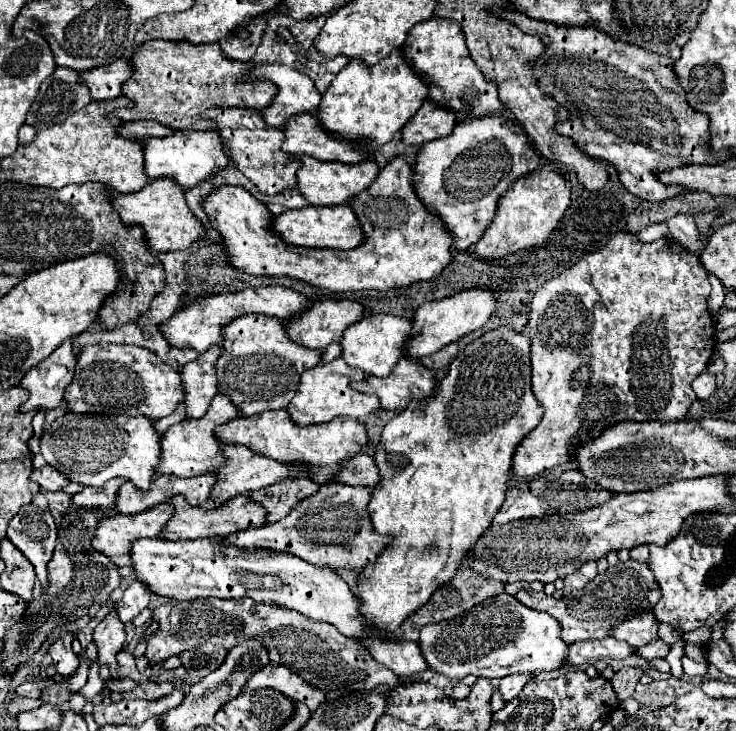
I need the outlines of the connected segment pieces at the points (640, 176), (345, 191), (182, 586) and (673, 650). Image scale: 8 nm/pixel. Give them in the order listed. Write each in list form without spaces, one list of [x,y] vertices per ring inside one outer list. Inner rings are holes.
[[[493,9],[493,13],[513,21],[519,29],[523,29],[523,33],[541,37],[541,41],[547,45],[543,57],[539,57],[535,63],[535,77],[539,77],[539,85],[547,95],[555,97],[569,109],[569,119],[555,127],[561,135],[575,139],[579,149],[587,155],[615,165],[625,189],[645,201],[663,203],[685,193],[685,187],[681,185],[665,185],[659,181],[659,173],[663,169],[685,167],[689,163],[707,163],[707,157],[711,155],[709,117],[691,109],[687,103],[687,93],[679,83],[671,57],[623,43],[595,27],[559,27],[509,9]]]
[[[301,155],[301,163],[303,165],[297,173],[297,185],[311,205],[345,205],[347,201],[357,197],[361,191],[365,191],[371,185],[371,181],[375,181],[379,175],[379,165],[375,163],[375,159],[349,165],[339,161],[325,163],[325,161],[317,161],[307,155]]]
[[[205,537],[205,539],[193,539],[193,541],[169,541],[169,539],[139,539],[131,547],[131,559],[133,559],[133,569],[135,577],[143,581],[153,593],[177,599],[177,601],[191,601],[197,597],[219,597],[219,599],[243,599],[251,597],[257,603],[269,603],[269,605],[279,605],[287,609],[295,609],[311,619],[333,623],[339,631],[343,631],[351,639],[361,639],[363,645],[369,649],[375,661],[387,665],[397,677],[409,679],[415,673],[423,673],[429,669],[419,645],[415,641],[401,641],[393,643],[387,641],[385,637],[371,633],[367,627],[361,625],[361,617],[357,613],[357,597],[351,593],[347,583],[329,567],[319,567],[309,561],[303,561],[301,557],[295,557],[285,551],[277,549],[237,549],[233,545],[225,545],[221,537]]]
[[[680,640],[670,648],[669,653],[665,658],[665,660],[670,664],[671,673],[674,676],[680,675],[679,670],[681,670],[681,675],[683,674],[682,658],[684,654],[685,654],[685,643],[683,642],[683,640]]]

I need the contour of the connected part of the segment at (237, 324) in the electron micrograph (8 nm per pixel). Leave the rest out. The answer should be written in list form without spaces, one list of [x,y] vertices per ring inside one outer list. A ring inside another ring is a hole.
[[[247,315],[231,321],[223,335],[227,341],[223,343],[223,355],[219,357],[215,369],[217,369],[217,391],[223,395],[229,395],[231,401],[239,407],[243,415],[255,415],[263,411],[277,411],[277,409],[287,409],[291,399],[297,393],[299,387],[299,375],[305,369],[311,369],[321,363],[323,351],[319,349],[309,349],[305,345],[297,345],[295,341],[289,339],[285,321],[279,321],[277,317],[263,317],[263,315]]]

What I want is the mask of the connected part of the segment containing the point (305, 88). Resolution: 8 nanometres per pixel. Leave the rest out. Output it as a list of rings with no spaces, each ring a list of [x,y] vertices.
[[[257,65],[251,79],[271,79],[279,87],[275,101],[263,109],[267,125],[283,129],[285,123],[301,113],[317,113],[321,103],[321,93],[315,89],[311,77],[285,65]]]

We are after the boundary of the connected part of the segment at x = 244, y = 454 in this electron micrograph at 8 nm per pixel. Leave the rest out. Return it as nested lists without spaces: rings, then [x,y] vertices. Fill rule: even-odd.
[[[223,445],[223,451],[227,453],[229,461],[227,461],[227,465],[223,465],[223,469],[217,469],[219,481],[215,483],[209,501],[201,505],[203,509],[221,507],[223,503],[227,503],[229,499],[233,499],[233,497],[237,497],[237,495],[249,495],[251,491],[265,489],[267,485],[273,485],[273,483],[279,483],[279,481],[307,477],[307,469],[303,469],[303,465],[299,465],[299,463],[281,463],[281,461],[275,461],[275,459],[271,459],[271,457],[265,457],[265,455],[261,455],[261,453],[251,451],[251,449],[245,447],[245,445]]]

